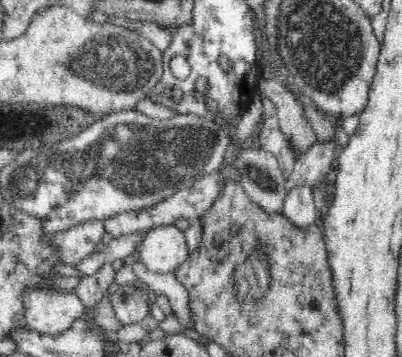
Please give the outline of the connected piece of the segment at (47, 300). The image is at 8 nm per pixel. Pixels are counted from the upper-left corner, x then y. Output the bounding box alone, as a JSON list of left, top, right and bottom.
[24,288,87,336]

